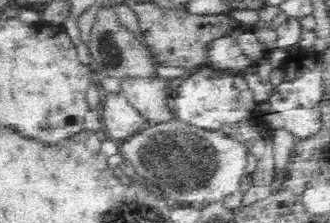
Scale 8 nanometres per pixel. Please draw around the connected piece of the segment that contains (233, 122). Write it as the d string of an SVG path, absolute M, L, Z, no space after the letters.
M206 66L193 70L188 78L186 76L180 82L176 97L171 102L171 109L181 122L204 130L222 132L241 142L254 163L254 170L251 172L253 184L270 186L275 176L272 133L257 104L253 90L248 87L243 74L230 74L229 71Z

